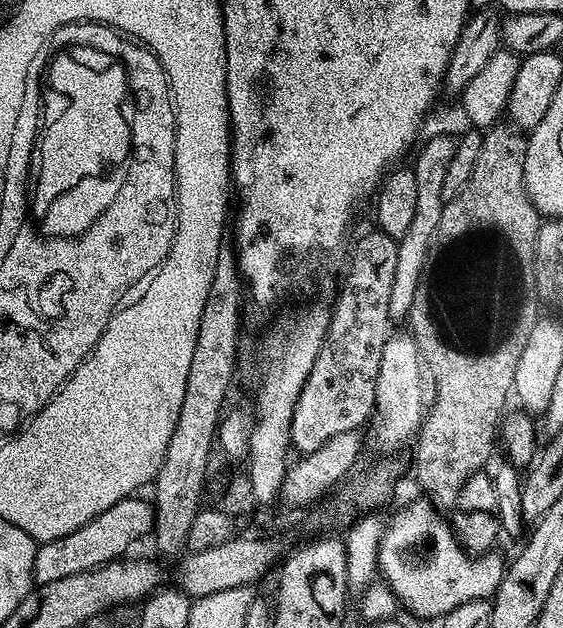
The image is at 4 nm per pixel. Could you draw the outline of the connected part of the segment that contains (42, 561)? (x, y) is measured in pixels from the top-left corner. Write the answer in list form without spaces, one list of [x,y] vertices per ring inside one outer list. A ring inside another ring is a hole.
[[[141,496],[119,500],[119,504],[111,504],[107,512],[99,512],[99,516],[83,524],[83,528],[75,528],[75,532],[67,532],[67,536],[59,536],[59,540],[40,543],[35,552],[34,583],[51,584],[51,580],[63,580],[63,576],[75,576],[84,570],[116,562],[128,555],[129,546],[135,545],[154,526],[155,506],[152,501],[144,502]]]

